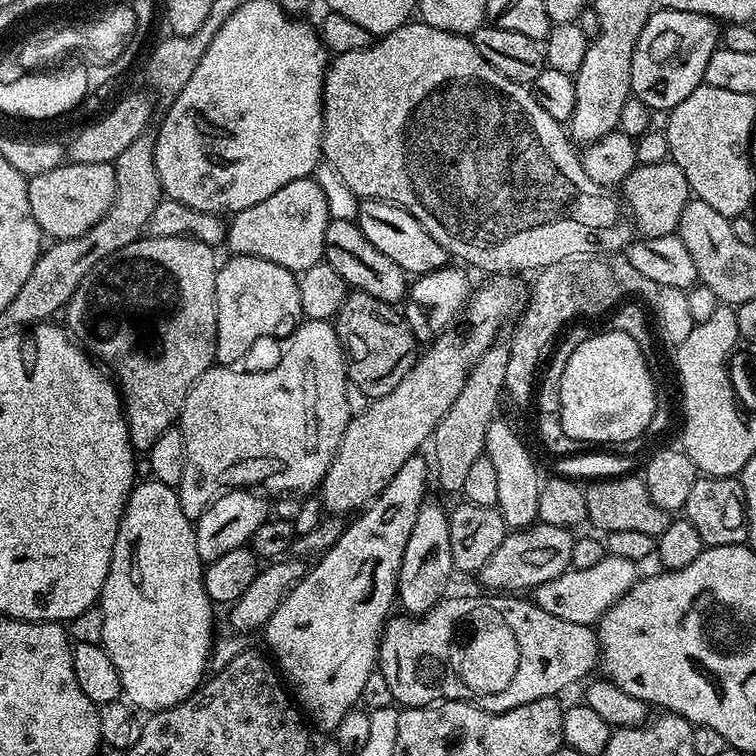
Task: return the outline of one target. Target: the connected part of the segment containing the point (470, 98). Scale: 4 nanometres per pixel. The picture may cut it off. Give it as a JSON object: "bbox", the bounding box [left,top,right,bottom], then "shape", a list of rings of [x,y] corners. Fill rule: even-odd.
{"bbox":[323,22,634,274],"shape":[[[409,22],[402,25],[398,30],[388,32],[386,35],[379,37],[368,48],[362,50],[350,50],[350,54],[342,54],[336,56],[328,65],[327,72],[324,73],[324,150],[323,159],[334,166],[338,170],[339,176],[342,177],[346,185],[356,197],[364,200],[385,200],[391,204],[397,204],[398,207],[404,208],[410,214],[414,214],[414,218],[418,218],[418,222],[422,222],[422,226],[426,226],[426,230],[431,234],[440,245],[448,251],[453,257],[456,256],[465,265],[473,264],[476,268],[488,272],[484,274],[525,274],[531,268],[535,270],[547,270],[553,264],[560,264],[564,260],[573,260],[576,256],[586,256],[589,254],[620,254],[627,249],[628,245],[634,239],[634,224],[626,215],[625,209],[622,207],[621,201],[611,196],[612,192],[607,187],[598,185],[593,179],[586,174],[583,169],[581,153],[577,150],[577,145],[570,139],[569,133],[566,131],[565,125],[560,124],[554,118],[550,118],[550,114],[546,114],[546,110],[542,110],[542,106],[536,101],[535,95],[525,85],[514,82],[510,78],[506,78],[502,74],[498,74],[498,70],[494,70],[494,66],[490,66],[490,62],[486,62],[486,58],[482,58],[482,54],[478,54],[478,50],[472,45],[468,36],[460,36],[457,32],[447,32],[446,30],[438,30],[434,26],[423,22]]]}

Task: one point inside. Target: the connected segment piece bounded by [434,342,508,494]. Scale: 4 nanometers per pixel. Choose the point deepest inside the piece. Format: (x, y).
(460, 435)

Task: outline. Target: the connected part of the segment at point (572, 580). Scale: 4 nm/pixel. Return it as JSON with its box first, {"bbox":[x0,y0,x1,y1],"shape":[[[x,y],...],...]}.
{"bbox":[534,555,638,626],"shape":[[[605,555],[602,562],[585,568],[572,568],[550,582],[542,582],[534,589],[534,602],[546,614],[562,618],[562,622],[578,622],[595,626],[637,582],[638,564],[626,558]]]}

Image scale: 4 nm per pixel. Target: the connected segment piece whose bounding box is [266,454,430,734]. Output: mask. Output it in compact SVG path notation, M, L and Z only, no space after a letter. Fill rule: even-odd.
M417 454L411 456L402 466L402 470L398 470L398 474L394 474L394 478L380 491L379 496L371 501L355 517L357 518L353 524L349 523L345 527L342 538L338 538L338 542L334 542L334 546L329 548L315 561L316 564L307 569L305 574L299 581L292 585L287 592L286 597L281 604L274 610L266 625L268 632L268 648L271 659L274 661L277 669L282 673L283 679L286 681L287 687L290 689L291 695L294 697L295 703L321 728L328 734L335 733L338 722L342 722L342 718L346 718L346 714L351 712L353 708L361 703L360 695L368 688L368 679L374 676L378 668L380 659L380 635L384 632L384 626L390 619L390 613L393 611L394 605L398 600L398 581L400 578L400 567L402 566L402 554L406 554L406 541L410 538L410 530L414 530L414 522L418 522L418 510L422 507L426 499L424 491L428 488L428 480L430 484L430 464L423 460L423 455Z

